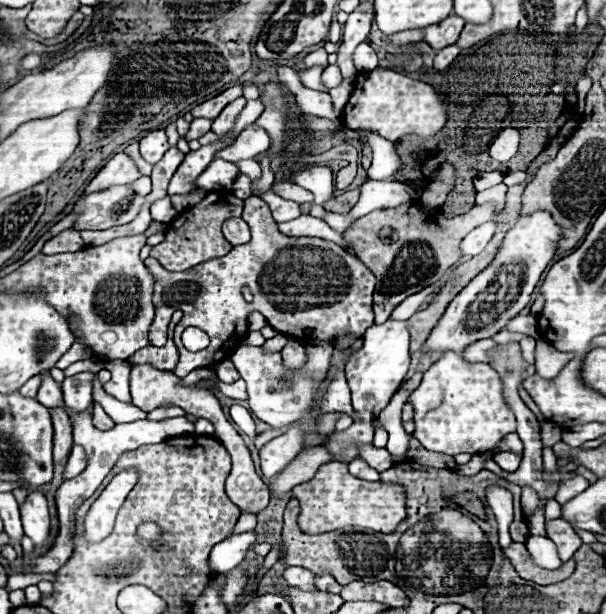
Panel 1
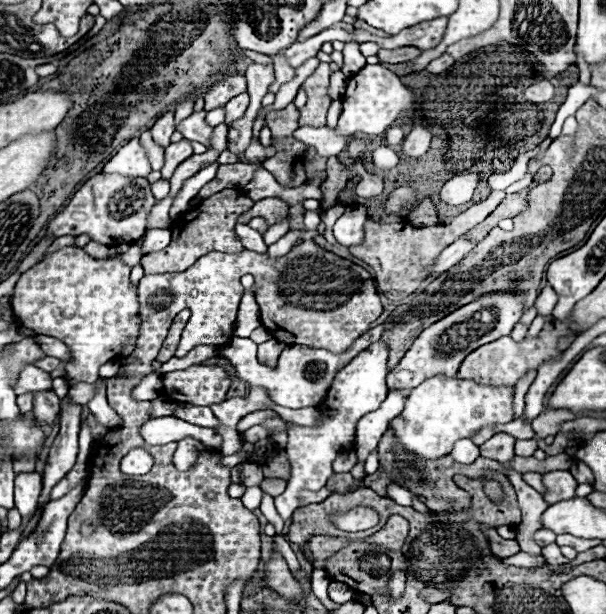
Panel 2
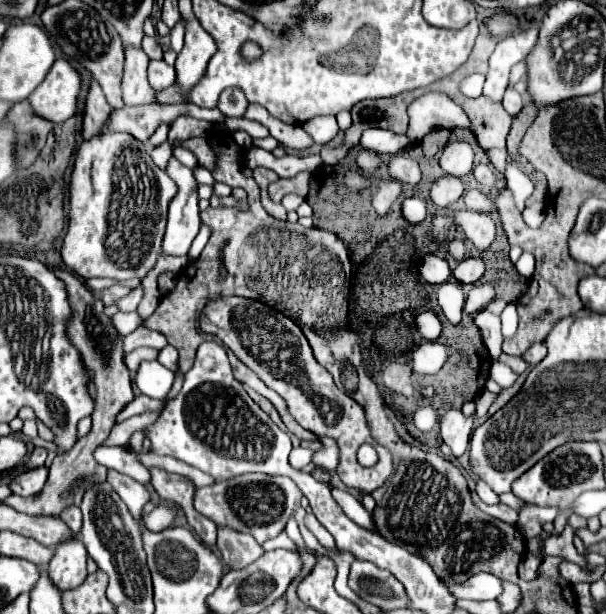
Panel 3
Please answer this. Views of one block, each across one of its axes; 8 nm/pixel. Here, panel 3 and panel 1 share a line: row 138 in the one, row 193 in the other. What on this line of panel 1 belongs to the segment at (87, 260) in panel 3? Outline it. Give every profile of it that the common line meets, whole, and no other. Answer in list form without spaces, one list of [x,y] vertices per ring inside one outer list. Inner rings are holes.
[[[110,186],[100,192],[82,196],[74,204],[74,230],[106,230],[132,222],[144,198],[138,196],[132,186]]]

